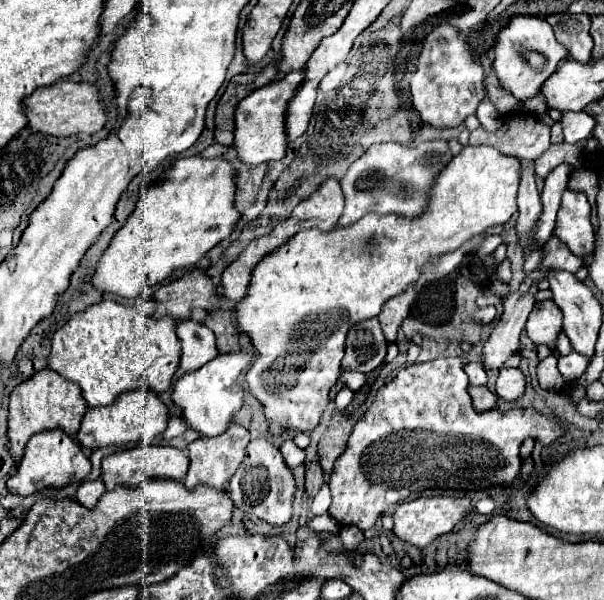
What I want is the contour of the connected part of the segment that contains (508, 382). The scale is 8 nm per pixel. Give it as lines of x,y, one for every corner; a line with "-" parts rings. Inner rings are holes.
503,367
495,383
495,393
507,401
515,401
523,397
525,383
525,375
519,367

